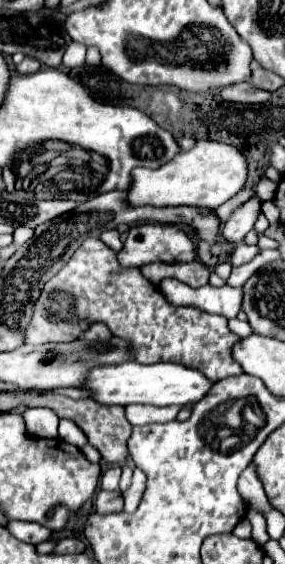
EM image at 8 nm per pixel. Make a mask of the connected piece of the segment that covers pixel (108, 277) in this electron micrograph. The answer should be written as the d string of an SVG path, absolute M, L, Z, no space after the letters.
M88 238L70 262L44 286L40 300L36 302L36 312L32 324L26 332L26 344L44 344L44 342L72 342L80 336L88 324L104 322L112 334L124 336L132 342L132 350L138 362L182 362L192 364L194 368L204 368L212 380L222 380L228 376L244 374L242 366L232 358L232 348L240 342L240 336L232 334L228 320L224 316L208 314L196 306L172 306L158 286L146 280L140 268L122 268L116 254L100 240Z

